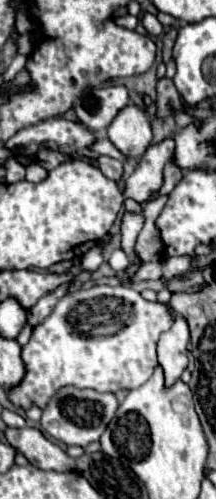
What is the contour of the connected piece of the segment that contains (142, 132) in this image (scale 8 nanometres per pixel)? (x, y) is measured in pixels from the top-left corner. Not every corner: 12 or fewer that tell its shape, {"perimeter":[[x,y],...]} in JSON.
{"perimeter":[[129,104],[107,128],[109,140],[139,160],[153,140],[145,108]]}

